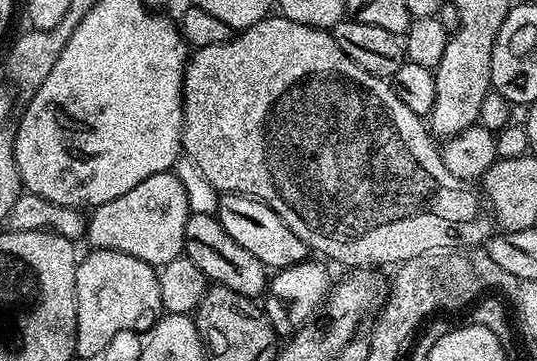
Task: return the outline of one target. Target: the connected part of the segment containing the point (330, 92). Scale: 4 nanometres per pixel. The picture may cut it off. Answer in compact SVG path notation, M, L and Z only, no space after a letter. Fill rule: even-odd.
M269 16L262 19L258 24L248 26L246 29L239 31L228 42L222 44L210 44L210 48L202 48L196 50L188 59L187 66L184 67L184 144L183 153L194 160L198 164L199 170L202 171L206 179L216 191L224 194L245 194L251 198L257 198L258 201L264 202L270 208L274 208L274 212L278 212L278 216L282 216L282 220L286 220L286 224L291 228L300 239L308 245L313 251L316 250L325 259L333 258L336 262L348 266L344 268L385 268L391 262L395 264L407 264L413 258L420 258L424 254L433 254L436 250L446 250L449 248L480 248L487 243L488 239L494 233L494 218L486 209L485 203L482 201L481 195L471 190L472 186L467 181L458 179L453 173L446 168L443 163L441 147L437 144L437 139L430 133L429 127L426 125L425 119L420 118L414 112L410 112L410 108L406 108L406 104L402 104L402 100L396 95L395 89L385 79L374 76L370 72L366 72L362 68L358 68L358 64L354 64L354 60L350 60L350 56L346 56L346 52L342 52L342 48L338 48L338 44L332 39L328 30L320 30L317 26L307 26L306 24L298 24L294 20L283 16Z

